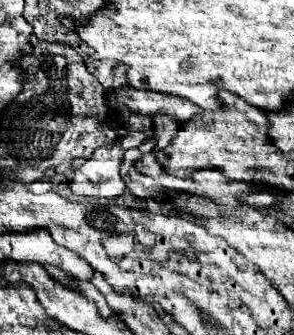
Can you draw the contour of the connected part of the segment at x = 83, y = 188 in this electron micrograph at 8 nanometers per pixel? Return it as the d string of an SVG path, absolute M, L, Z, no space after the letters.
M130 132L114 144L94 150L94 154L78 170L74 170L70 178L72 194L86 198L122 196L126 186L120 176L120 166L124 152L132 146L138 146L138 132Z

